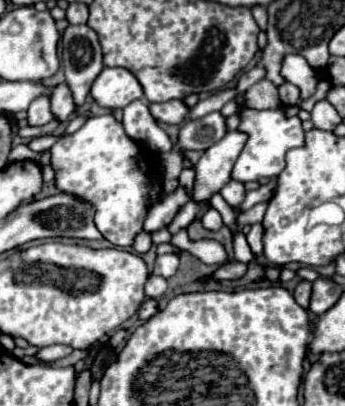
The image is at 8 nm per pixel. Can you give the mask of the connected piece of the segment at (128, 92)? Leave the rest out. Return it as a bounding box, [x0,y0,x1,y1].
[91,68,143,108]

